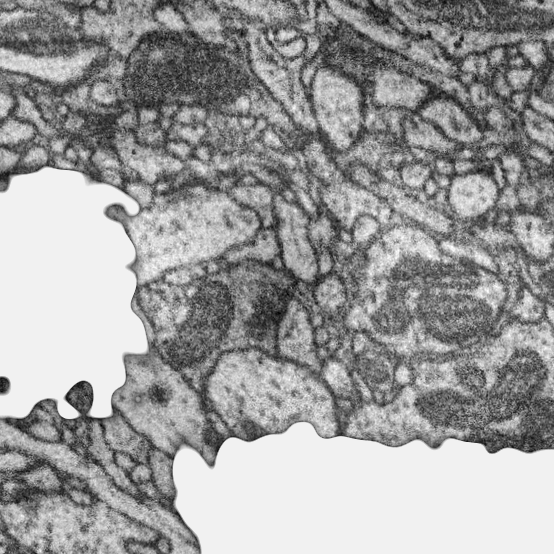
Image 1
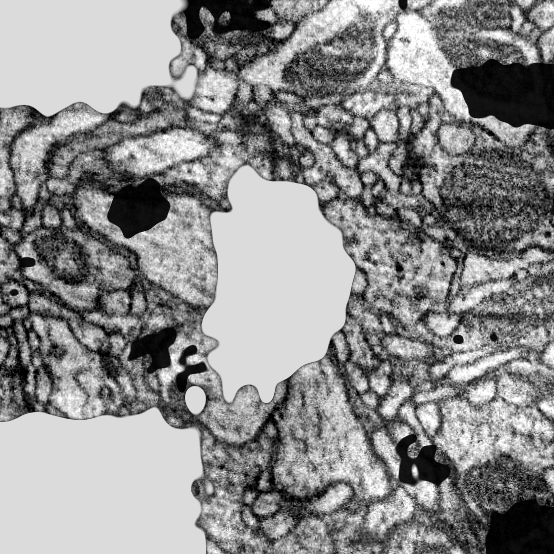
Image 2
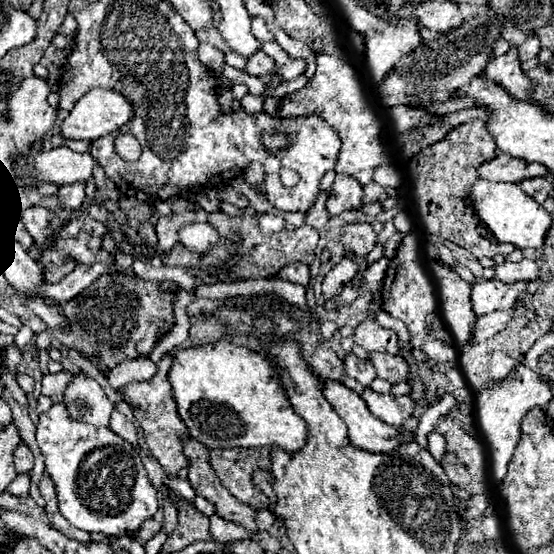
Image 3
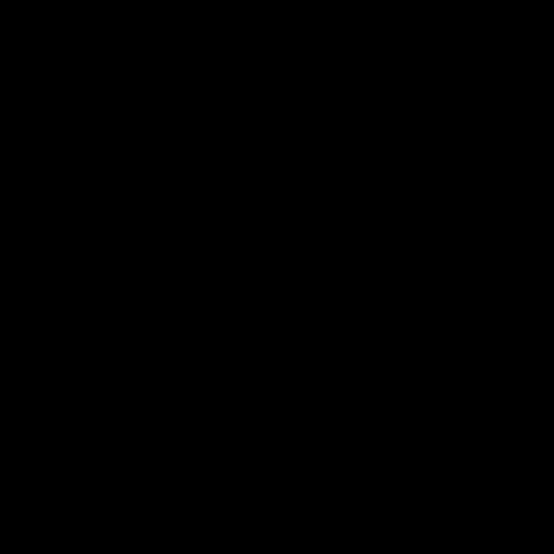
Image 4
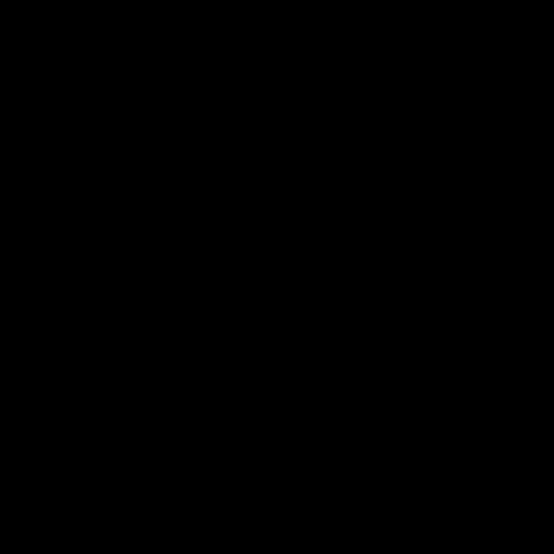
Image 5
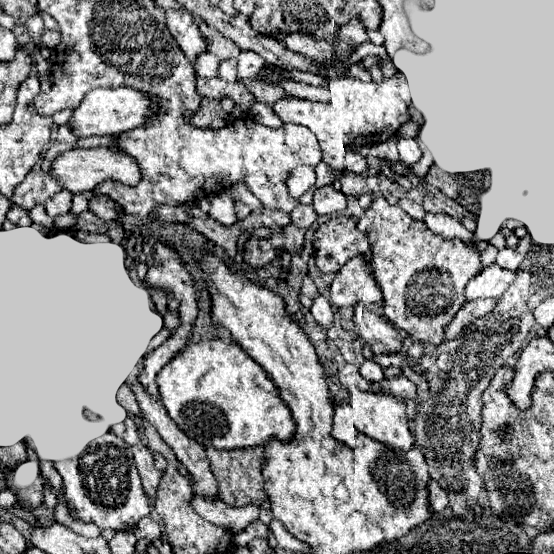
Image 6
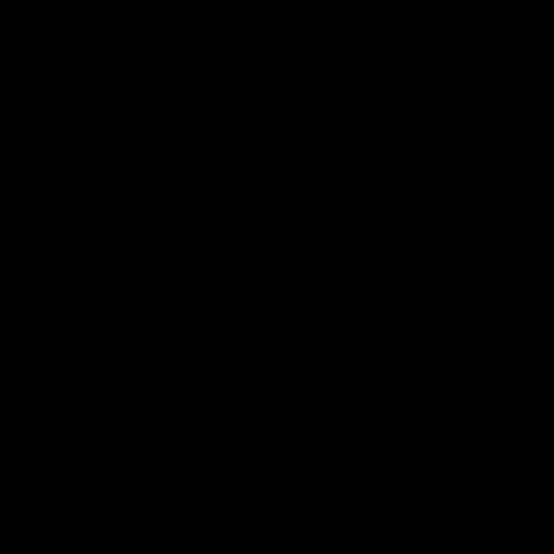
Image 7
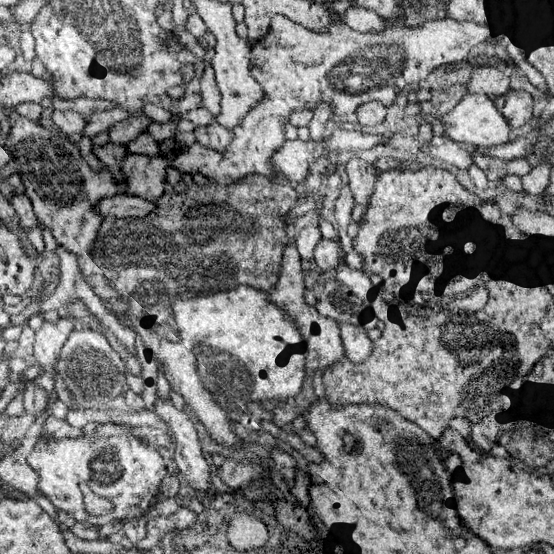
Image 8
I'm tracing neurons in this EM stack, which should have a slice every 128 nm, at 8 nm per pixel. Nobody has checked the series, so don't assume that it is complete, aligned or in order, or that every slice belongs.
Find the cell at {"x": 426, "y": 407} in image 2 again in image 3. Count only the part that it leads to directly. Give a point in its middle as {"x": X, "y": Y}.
{"x": 395, "y": 410}

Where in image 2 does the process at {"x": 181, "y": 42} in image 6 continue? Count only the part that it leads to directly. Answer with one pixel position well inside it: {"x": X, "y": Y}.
{"x": 187, "y": 58}

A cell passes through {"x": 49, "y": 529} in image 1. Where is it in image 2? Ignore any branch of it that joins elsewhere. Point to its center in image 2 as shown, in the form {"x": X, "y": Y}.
{"x": 78, "y": 377}

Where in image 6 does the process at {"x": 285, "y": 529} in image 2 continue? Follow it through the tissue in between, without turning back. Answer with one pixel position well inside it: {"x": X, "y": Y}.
{"x": 259, "y": 548}

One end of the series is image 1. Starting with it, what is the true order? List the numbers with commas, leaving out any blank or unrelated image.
1, 8, 3, 6, 2

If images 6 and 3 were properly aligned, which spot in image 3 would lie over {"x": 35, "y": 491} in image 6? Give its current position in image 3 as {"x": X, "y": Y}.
{"x": 37, "y": 490}

